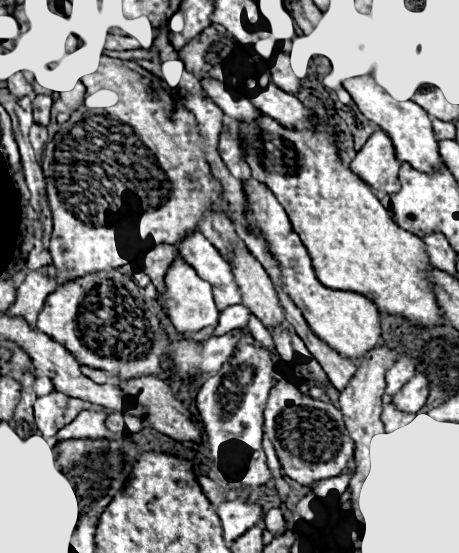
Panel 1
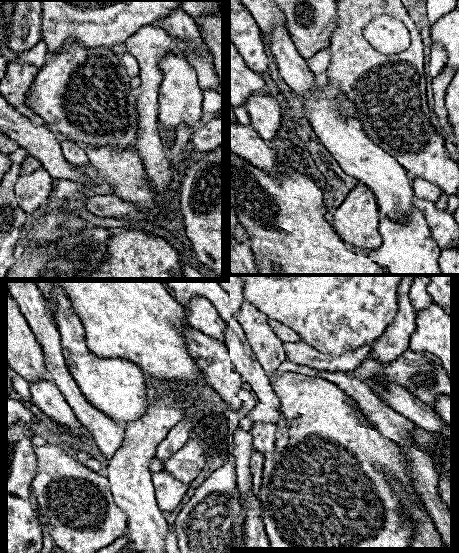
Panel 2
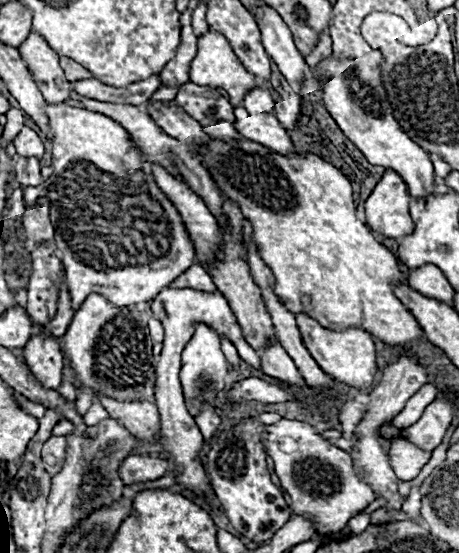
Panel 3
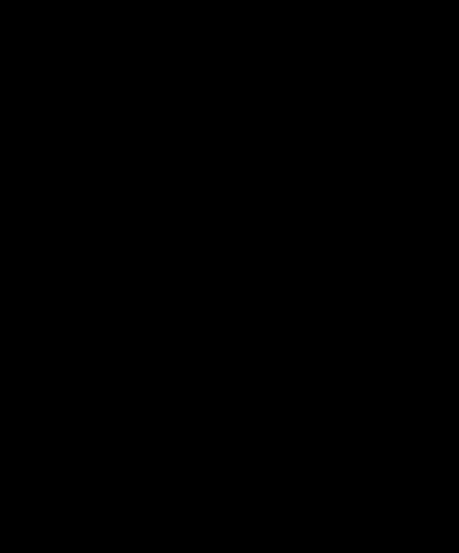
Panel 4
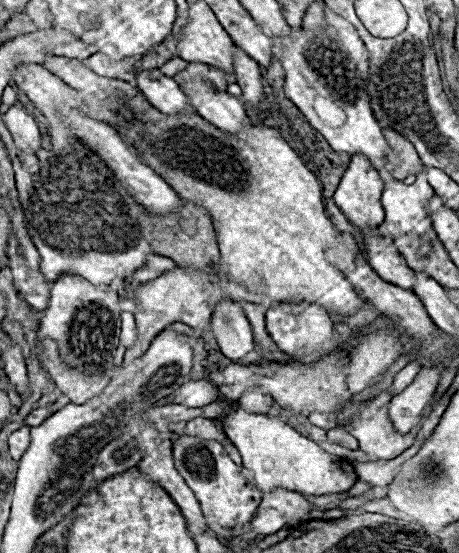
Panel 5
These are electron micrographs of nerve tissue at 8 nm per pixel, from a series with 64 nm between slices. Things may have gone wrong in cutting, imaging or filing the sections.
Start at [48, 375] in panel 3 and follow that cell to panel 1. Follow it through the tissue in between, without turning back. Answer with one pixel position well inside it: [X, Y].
[30, 297]

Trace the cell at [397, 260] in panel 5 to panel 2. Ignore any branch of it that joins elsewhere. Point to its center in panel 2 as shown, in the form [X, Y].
[204, 316]

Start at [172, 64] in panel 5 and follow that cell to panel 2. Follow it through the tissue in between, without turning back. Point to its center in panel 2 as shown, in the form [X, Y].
[370, 367]

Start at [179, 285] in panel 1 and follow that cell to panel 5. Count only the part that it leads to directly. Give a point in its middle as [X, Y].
[57, 470]

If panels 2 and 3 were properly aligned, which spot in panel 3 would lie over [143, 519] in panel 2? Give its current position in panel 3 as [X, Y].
[384, 492]

